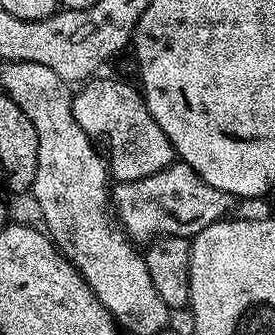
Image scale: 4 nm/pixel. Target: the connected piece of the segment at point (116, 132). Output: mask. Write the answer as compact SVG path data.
M88 80L80 88L84 89L72 96L71 106L73 119L81 123L81 131L101 146L109 162L110 176L116 182L136 181L170 167L176 160L175 148L153 119L142 92L123 81L99 80Z

